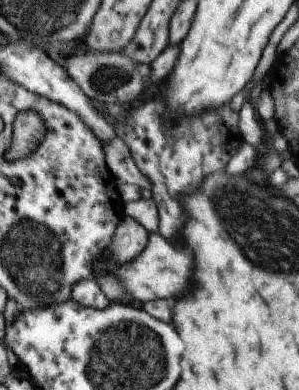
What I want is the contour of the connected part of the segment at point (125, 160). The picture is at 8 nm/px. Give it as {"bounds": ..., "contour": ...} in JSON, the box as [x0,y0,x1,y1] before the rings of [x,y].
{"bounds":[102,135,151,188],"contour":[[[116,135],[113,140],[109,140],[109,144],[103,144],[102,149],[106,163],[115,175],[117,184],[137,184],[141,188],[151,188],[149,178],[135,166],[133,156],[121,137]]]}

